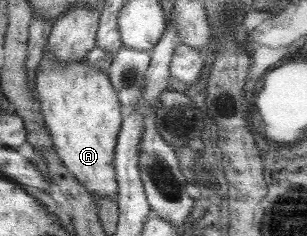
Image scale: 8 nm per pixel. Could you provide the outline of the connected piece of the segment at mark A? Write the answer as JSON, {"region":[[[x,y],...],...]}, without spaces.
{"region":[[[43,50],[36,73],[34,73],[34,93],[36,100],[40,104],[40,117],[42,117],[43,127],[48,132],[52,149],[56,153],[57,159],[69,172],[76,182],[84,187],[97,204],[99,200],[115,200],[117,193],[117,182],[112,166],[115,143],[118,131],[123,120],[120,115],[119,101],[116,92],[112,89],[111,83],[105,72],[99,68],[92,68],[85,63],[85,58],[80,60],[65,61],[59,64],[53,56]]]}

